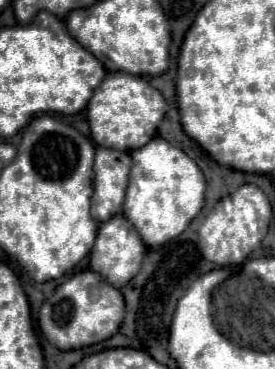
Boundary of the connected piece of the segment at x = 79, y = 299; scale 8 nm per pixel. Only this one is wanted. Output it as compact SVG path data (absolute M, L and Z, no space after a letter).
M82 271L72 275L54 291L50 299L42 303L38 323L50 345L58 349L80 349L110 339L114 333L118 333L122 319L124 319L122 293L114 289L110 283L106 283L100 273Z

